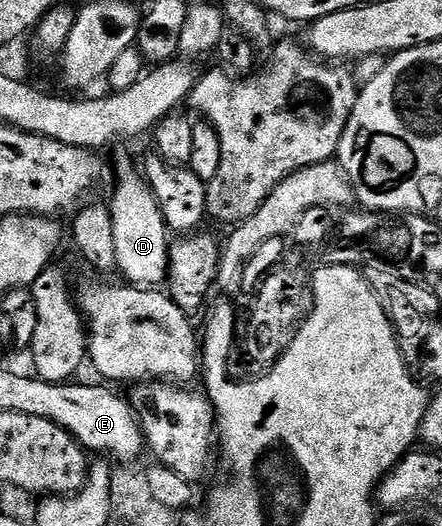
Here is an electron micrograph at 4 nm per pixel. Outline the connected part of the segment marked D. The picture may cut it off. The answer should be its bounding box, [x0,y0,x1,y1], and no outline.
[108,154,171,288]

